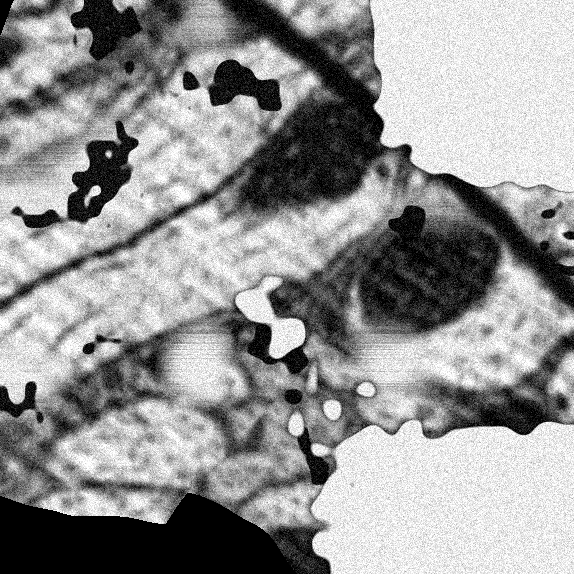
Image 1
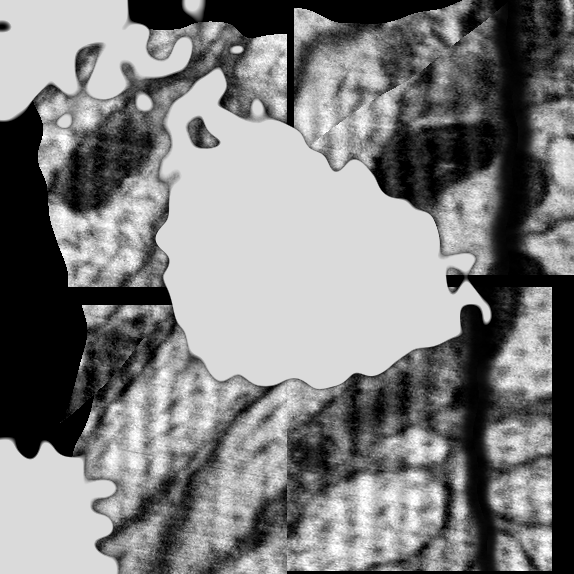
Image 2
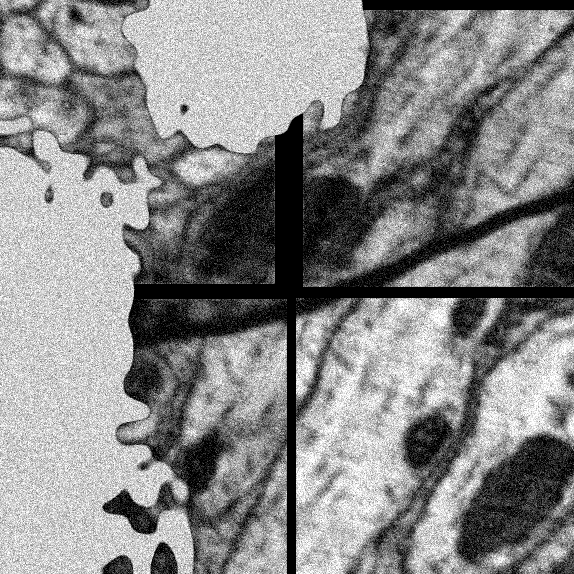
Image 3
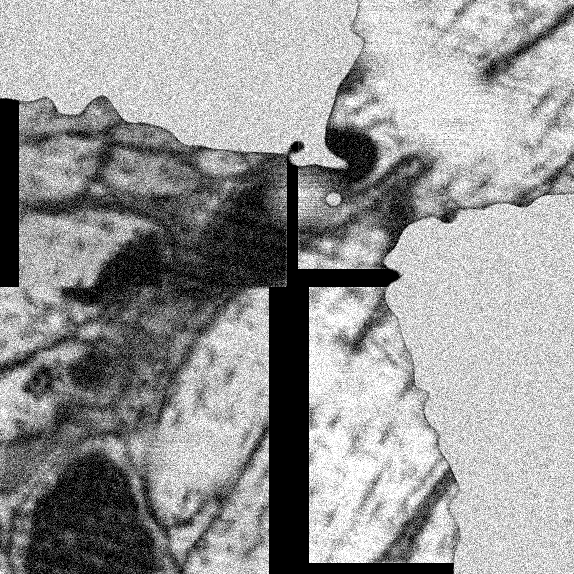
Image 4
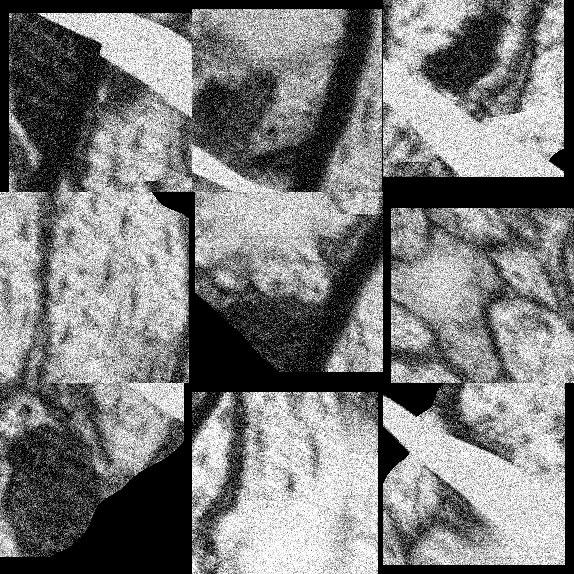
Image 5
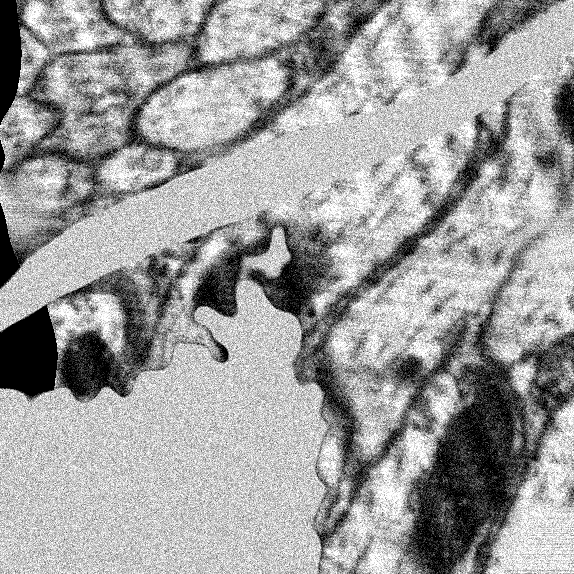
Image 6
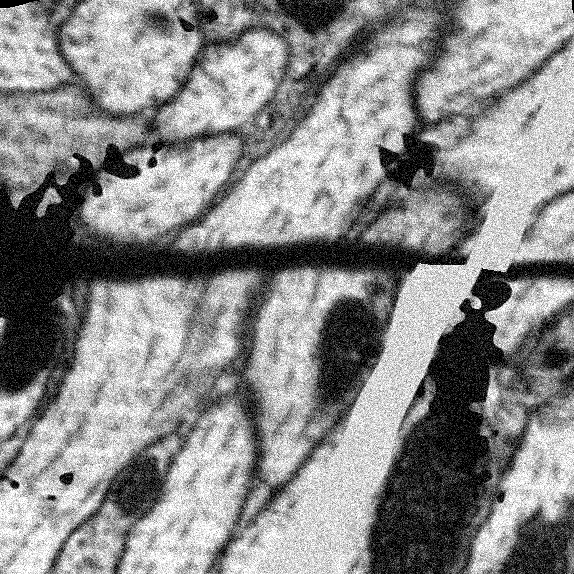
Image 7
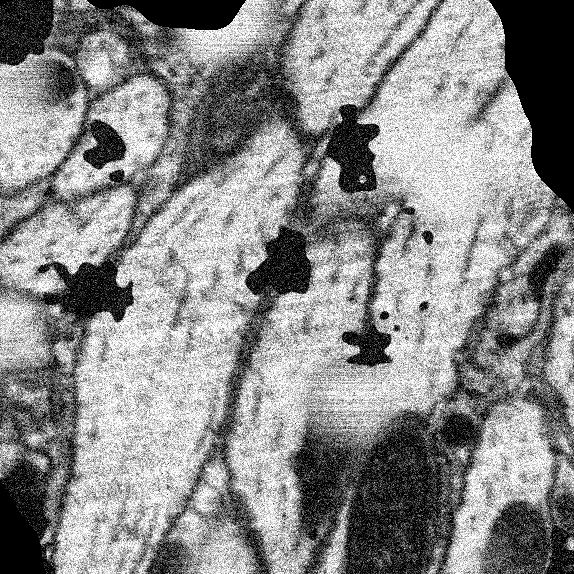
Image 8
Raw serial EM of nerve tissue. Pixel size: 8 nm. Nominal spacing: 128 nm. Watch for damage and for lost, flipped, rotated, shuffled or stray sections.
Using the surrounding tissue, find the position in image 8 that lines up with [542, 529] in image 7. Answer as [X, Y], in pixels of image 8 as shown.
[514, 486]

